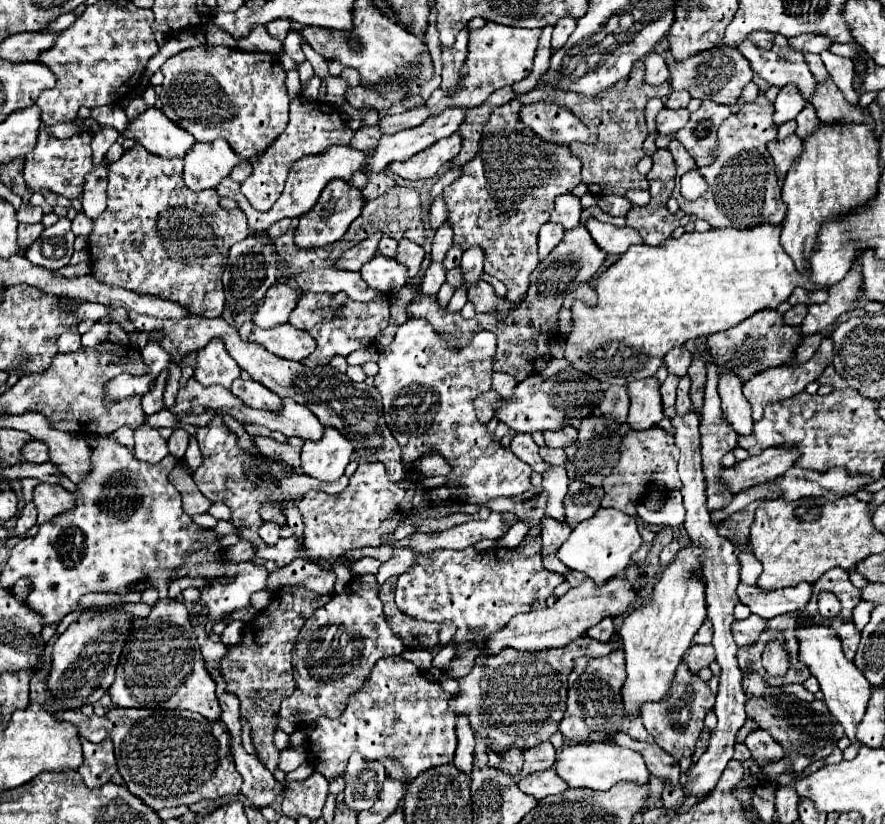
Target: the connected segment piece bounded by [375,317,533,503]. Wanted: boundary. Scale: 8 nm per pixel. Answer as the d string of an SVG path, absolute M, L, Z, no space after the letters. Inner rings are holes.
M411 317L397 329L393 343L379 351L379 373L375 375L375 387L383 397L383 417L387 419L387 427L391 427L391 433L401 447L401 463L409 465L427 451L439 453L451 465L445 485L461 487L465 495L465 499L457 499L461 503L487 503L495 497L517 497L531 489L533 469L517 459L509 447L503 447L475 415L473 401L491 389L495 347L495 335L491 331L479 331L467 347L451 349L439 335L435 335L431 323Z

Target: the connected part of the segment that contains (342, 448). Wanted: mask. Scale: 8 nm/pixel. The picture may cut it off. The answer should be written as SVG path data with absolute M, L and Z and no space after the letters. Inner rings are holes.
M327 427L319 443L305 441L301 451L301 471L319 481L337 481L345 473L351 455L351 443L347 443L339 431Z

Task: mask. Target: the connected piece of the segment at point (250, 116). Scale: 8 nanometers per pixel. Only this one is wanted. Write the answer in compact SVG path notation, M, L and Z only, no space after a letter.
M199 45L169 57L161 73L165 77L159 93L163 113L197 141L225 139L243 159L261 155L289 123L285 71L277 55Z

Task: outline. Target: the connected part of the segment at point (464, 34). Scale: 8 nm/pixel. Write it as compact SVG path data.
M461 29L453 47L441 47L441 57L443 57L443 83L441 89L445 91L453 91L459 85L459 71L465 63L465 53L467 53L467 39L469 39L469 31Z

